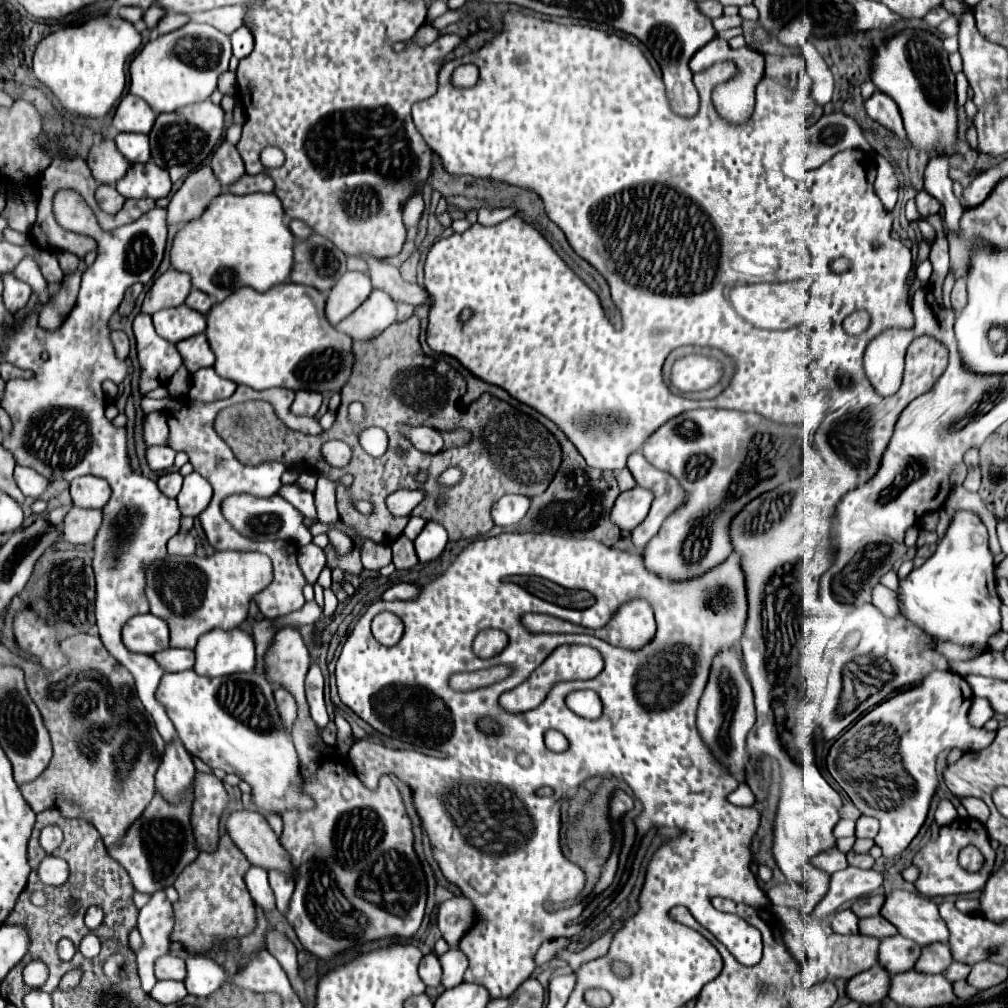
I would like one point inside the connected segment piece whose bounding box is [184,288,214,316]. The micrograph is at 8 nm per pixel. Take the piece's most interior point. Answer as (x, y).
(198, 300)

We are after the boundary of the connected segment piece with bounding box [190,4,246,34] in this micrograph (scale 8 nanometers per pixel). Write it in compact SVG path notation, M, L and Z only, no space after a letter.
M238 4L238 6L226 6L226 8L218 8L218 10L210 10L210 12L200 12L200 14L190 16L190 20L206 22L224 34L232 34L234 30L238 30L244 24L244 16L246 16L246 6Z

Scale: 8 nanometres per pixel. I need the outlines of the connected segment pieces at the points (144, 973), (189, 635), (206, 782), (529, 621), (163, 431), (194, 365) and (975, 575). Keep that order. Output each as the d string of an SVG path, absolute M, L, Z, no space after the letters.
M164 890L156 892L138 914L138 930L142 936L142 946L134 950L138 976L142 982L142 990L146 994L158 982L154 976L154 960L168 952L168 944L170 944L168 934L172 926L174 926L172 904L168 902Z
M214 552L212 556L166 556L144 566L146 598L150 612L170 628L172 648L194 648L198 638L212 628L238 628L252 598L272 580L272 564L260 552Z
M196 772L194 784L196 784L194 808L192 808L194 836L202 852L212 852L218 846L220 816L226 810L228 794L222 782L214 774Z
M526 614L522 620L530 632L568 632L568 626L572 634L582 632L578 624L572 624L572 622L566 622L548 614Z
M152 412L144 418L144 442L148 446L166 446L170 428L166 424L164 412Z
M196 334L192 338L186 338L186 340L178 342L176 348L178 348L182 362L190 374L194 374L198 368L214 366L216 356L214 356L214 352L208 344L208 338L204 334Z
M958 510L946 536L938 542L936 552L920 566L898 582L896 590L898 610L906 620L914 622L926 634L940 642L952 642L966 648L976 648L980 654L988 650L988 640L1000 630L1000 596L996 594L994 558L988 550L988 530L982 520L970 510Z

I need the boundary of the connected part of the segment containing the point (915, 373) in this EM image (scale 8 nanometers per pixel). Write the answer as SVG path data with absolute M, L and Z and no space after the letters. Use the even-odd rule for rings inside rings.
M920 336L913 340L907 349L906 370L902 378L902 390L912 390L912 396L920 396L928 392L938 376L946 370L948 352L946 347L937 340L927 336Z

